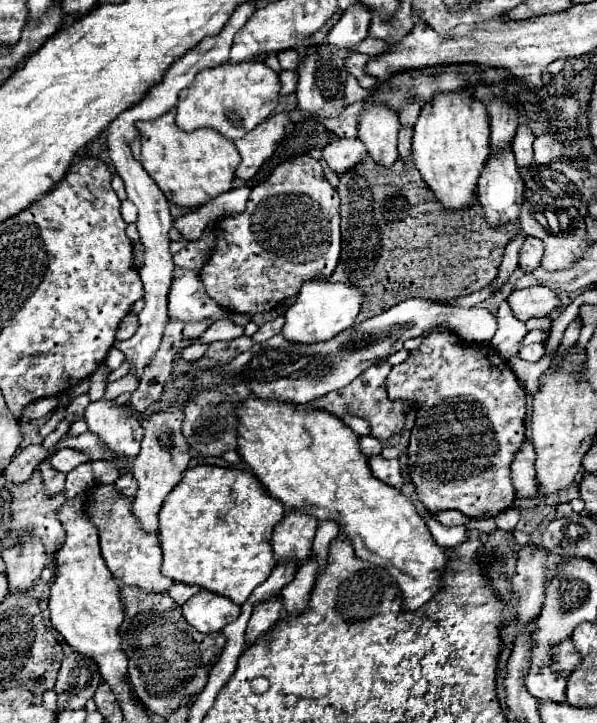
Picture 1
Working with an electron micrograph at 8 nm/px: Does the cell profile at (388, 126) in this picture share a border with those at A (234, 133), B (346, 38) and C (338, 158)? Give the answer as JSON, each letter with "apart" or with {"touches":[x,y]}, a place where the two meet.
{"A":"apart","B":"apart","C":{"touches":[363,144]}}

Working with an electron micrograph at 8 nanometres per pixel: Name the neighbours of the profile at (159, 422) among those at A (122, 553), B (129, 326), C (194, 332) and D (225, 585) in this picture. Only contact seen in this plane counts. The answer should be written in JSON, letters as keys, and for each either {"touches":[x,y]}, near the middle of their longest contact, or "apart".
{"A":{"touches":[137,520]},"B":"apart","C":"apart","D":{"touches":[166,496]}}

